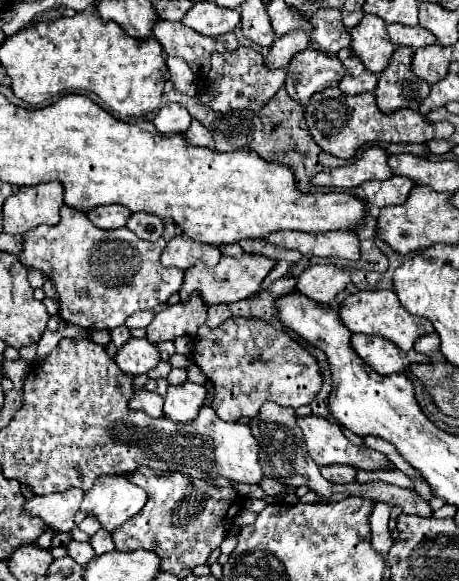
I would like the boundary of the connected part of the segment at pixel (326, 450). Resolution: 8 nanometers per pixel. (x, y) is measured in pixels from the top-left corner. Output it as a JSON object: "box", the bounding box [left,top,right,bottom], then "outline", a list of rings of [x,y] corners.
{"box":[296,416,392,470],"outline":[[[306,416],[306,418],[298,418],[296,420],[298,426],[304,432],[304,442],[306,442],[306,450],[308,454],[314,458],[314,462],[318,466],[328,466],[328,464],[352,464],[356,468],[364,468],[364,470],[376,470],[376,468],[392,468],[390,462],[386,460],[386,456],[378,450],[366,448],[366,446],[354,446],[342,432],[342,428],[336,422],[330,422],[328,418],[320,418],[320,416]]]}

